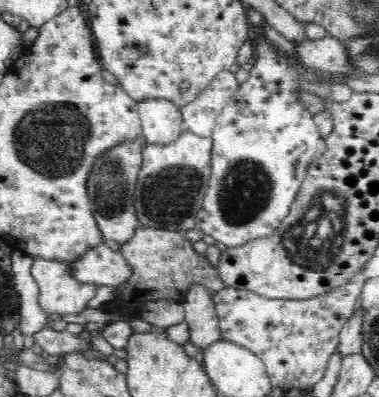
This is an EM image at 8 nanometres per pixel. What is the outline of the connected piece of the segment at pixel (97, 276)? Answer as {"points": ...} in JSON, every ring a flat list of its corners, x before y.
{"points":[[102,243,75,260,75,274,82,281,119,288,134,274,134,267,121,251]]}

